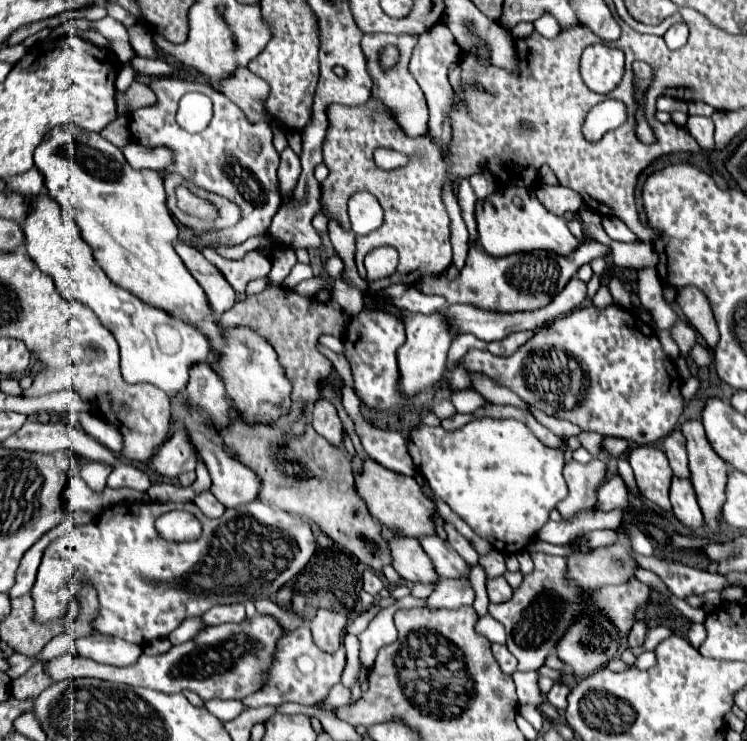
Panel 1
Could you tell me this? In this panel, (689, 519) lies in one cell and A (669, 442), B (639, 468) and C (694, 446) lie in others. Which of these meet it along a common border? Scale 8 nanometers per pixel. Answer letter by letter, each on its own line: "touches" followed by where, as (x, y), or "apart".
A: touches (681, 476)
B: touches (668, 494)
C: touches (697, 500)

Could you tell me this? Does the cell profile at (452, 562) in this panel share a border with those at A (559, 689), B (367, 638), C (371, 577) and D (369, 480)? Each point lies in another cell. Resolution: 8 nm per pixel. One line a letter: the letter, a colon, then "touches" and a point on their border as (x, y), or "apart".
A: apart
B: apart
C: apart
D: touches (425, 534)

